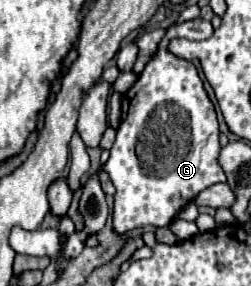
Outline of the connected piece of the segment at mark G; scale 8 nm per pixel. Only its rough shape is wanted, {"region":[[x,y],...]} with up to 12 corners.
{"region":[[171,24],[123,94],[101,166],[113,226],[169,226],[225,182],[197,68],[167,52],[207,40]]}

